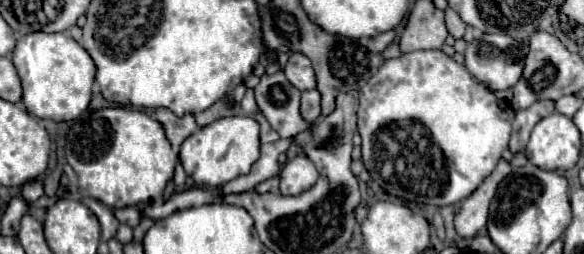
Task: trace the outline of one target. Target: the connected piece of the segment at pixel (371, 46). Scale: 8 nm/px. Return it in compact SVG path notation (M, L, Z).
M393 30L391 32L383 32L383 34L375 36L375 38L369 38L367 50L369 52L383 52L393 42L393 38L395 38L395 32Z

